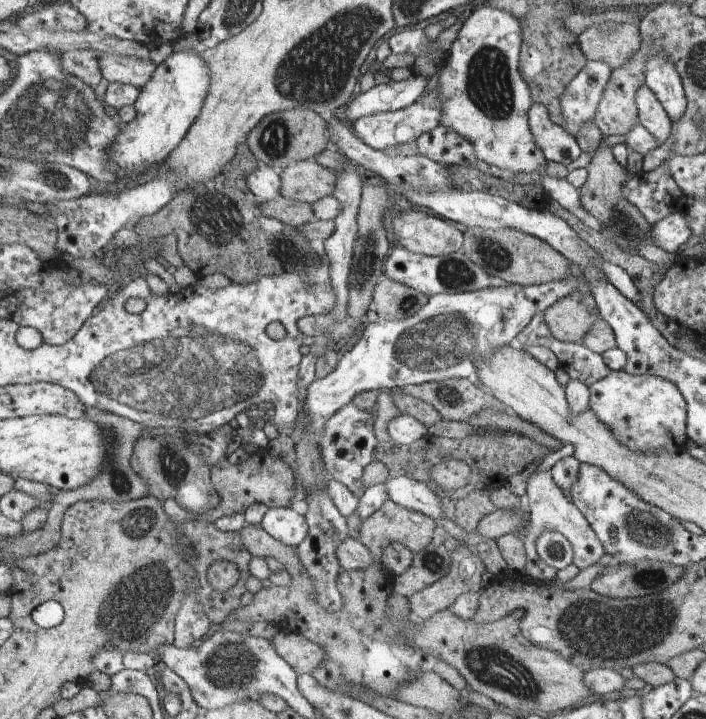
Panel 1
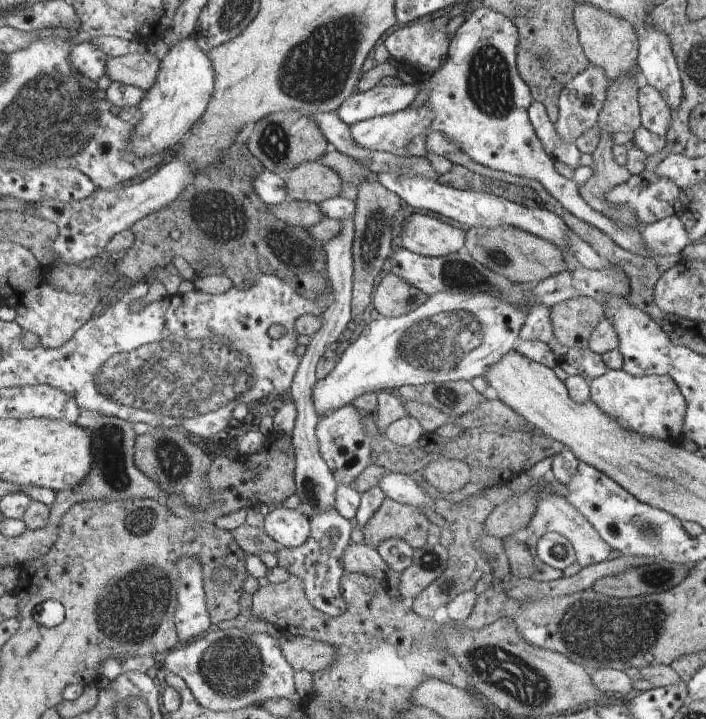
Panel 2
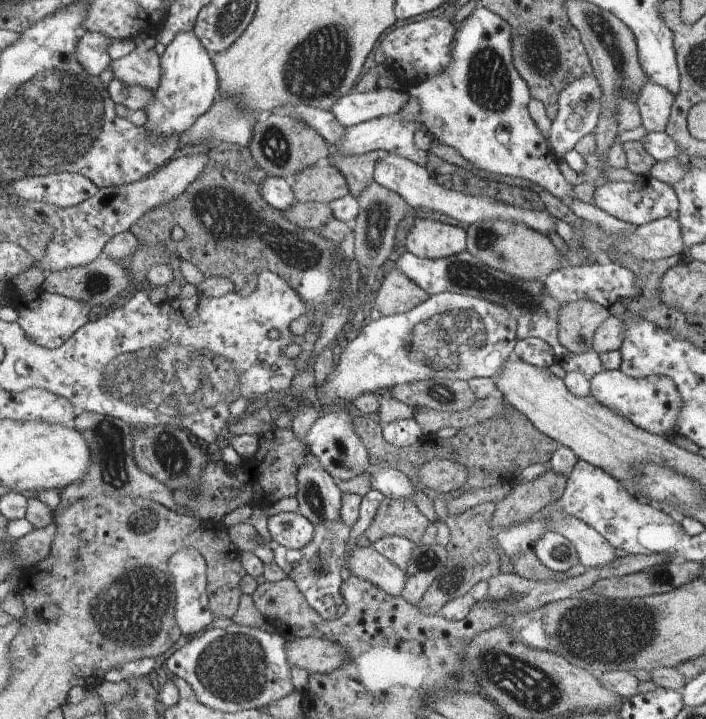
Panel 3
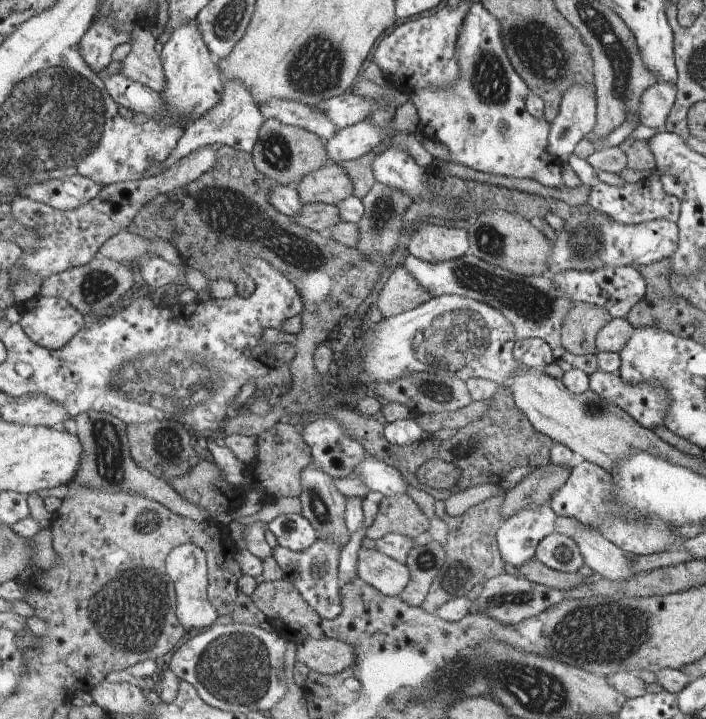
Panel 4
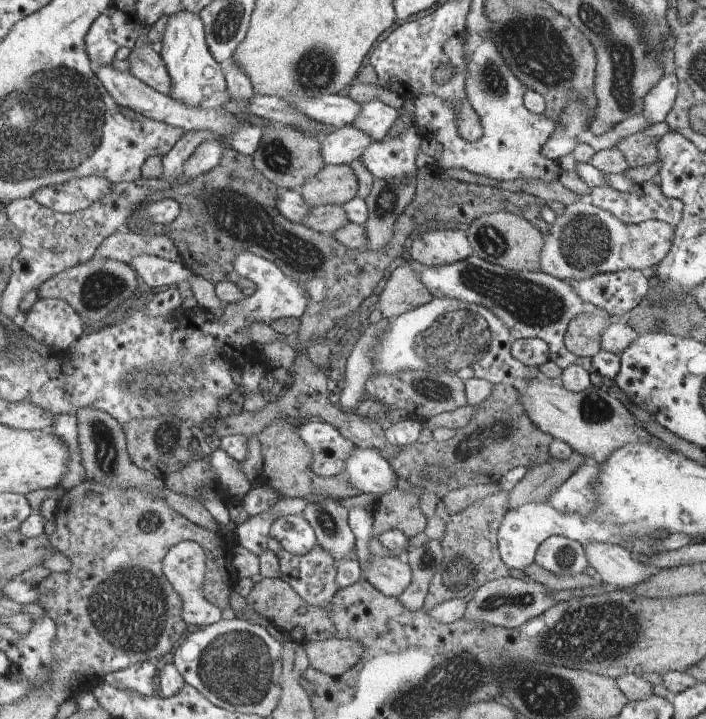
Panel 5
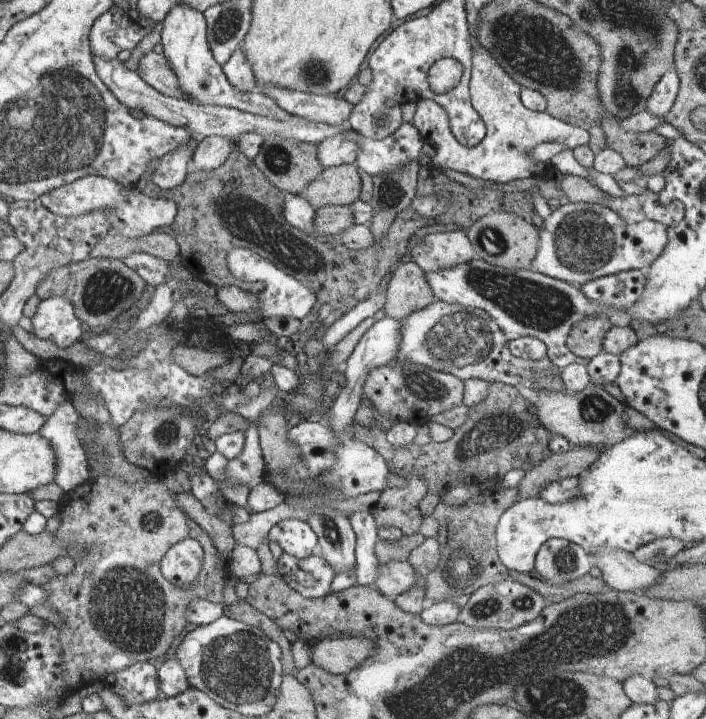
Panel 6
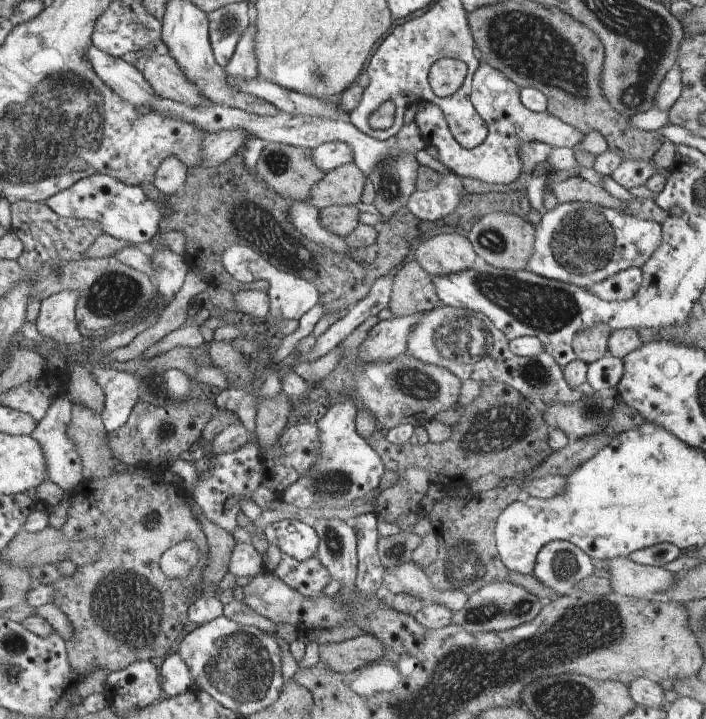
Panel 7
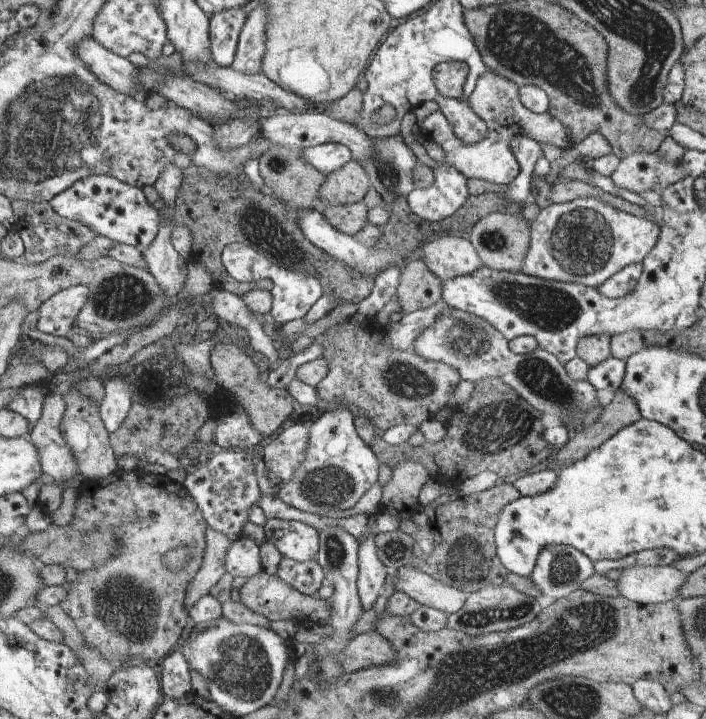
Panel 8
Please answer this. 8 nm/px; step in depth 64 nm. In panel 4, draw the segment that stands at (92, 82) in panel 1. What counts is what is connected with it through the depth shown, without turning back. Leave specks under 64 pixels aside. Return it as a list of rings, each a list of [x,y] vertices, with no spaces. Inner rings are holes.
[[[113,16],[97,20],[81,40],[81,54],[98,75],[113,62],[117,46],[133,42],[132,34],[115,30],[115,22],[117,20]]]

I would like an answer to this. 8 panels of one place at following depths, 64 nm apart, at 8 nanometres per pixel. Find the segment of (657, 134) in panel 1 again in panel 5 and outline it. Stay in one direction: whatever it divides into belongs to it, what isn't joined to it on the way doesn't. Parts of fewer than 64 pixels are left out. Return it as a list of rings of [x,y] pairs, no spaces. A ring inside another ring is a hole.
[[[675,74],[662,75],[649,94],[644,98],[643,116],[649,118],[649,124],[656,124],[664,120],[665,115],[675,104],[679,83]]]

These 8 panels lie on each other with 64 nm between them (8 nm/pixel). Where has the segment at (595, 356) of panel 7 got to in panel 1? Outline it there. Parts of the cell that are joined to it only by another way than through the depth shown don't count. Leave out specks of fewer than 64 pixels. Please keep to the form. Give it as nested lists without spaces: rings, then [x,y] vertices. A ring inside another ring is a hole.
[[[577,290],[553,304],[544,315],[556,339],[579,345],[583,345],[589,330],[602,318],[597,298],[591,292],[583,294]]]

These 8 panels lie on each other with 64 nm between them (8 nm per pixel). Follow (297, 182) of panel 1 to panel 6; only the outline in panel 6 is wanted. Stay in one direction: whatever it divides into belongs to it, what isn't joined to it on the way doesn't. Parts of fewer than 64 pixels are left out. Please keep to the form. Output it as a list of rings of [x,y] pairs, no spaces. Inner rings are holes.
[[[357,164],[341,165],[324,169],[320,177],[309,183],[303,195],[316,209],[329,205],[351,205],[360,200],[362,184]]]

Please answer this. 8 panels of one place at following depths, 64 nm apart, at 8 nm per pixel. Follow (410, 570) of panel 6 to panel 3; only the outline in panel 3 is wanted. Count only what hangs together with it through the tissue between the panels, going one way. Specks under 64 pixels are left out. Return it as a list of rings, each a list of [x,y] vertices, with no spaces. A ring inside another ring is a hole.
[[[357,546],[348,558],[348,565],[357,577],[373,582],[394,597],[402,596],[407,584],[407,571],[385,558],[375,546]]]

